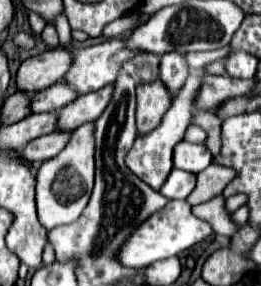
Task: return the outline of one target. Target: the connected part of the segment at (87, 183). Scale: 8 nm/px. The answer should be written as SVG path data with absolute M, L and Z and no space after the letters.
M95 121L83 123L81 127L77 127L65 149L45 161L39 171L37 171L37 213L39 213L39 221L45 225L45 229L53 229L57 225L67 225L77 221L77 217L83 213L89 197L91 197L91 189L93 189L93 175L95 175Z

